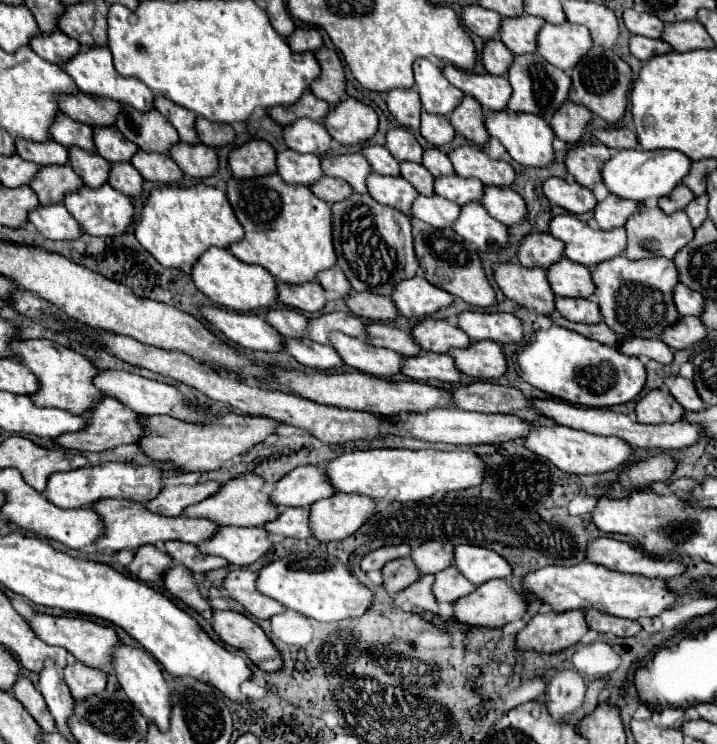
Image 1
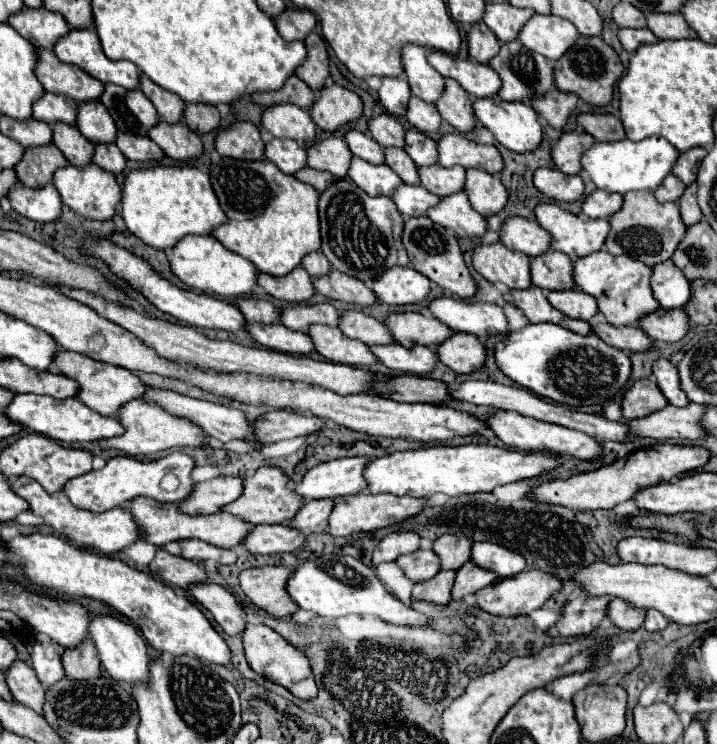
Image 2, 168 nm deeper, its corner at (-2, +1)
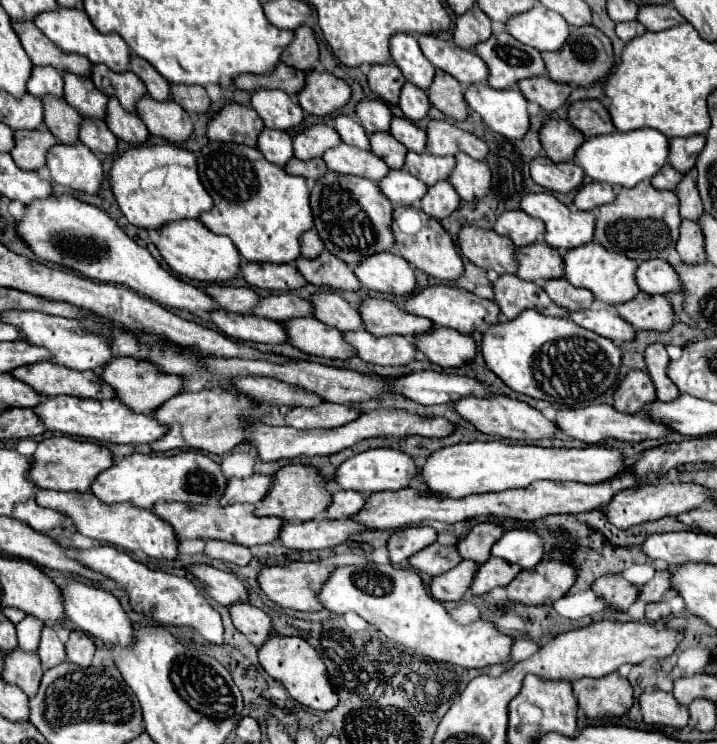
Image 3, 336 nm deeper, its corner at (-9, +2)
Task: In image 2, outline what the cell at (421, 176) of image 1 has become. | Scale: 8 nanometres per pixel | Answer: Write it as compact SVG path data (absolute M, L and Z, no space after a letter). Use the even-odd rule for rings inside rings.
M383 148L385 152L385 164L405 182L405 184L419 184L417 178L417 166L407 156L403 148Z

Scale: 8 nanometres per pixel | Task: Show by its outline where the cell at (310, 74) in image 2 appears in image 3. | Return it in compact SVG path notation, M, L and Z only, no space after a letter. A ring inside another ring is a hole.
M308 25L298 27L294 41L284 49L282 61L294 69L300 69L304 73L312 71L316 63L320 61L320 49L314 37L314 31Z

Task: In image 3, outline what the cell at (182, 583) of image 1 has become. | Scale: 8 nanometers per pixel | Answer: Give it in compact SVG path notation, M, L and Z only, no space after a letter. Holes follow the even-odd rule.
M234 603L228 607L234 627L242 631L256 647L260 647L272 633L270 617L250 603Z

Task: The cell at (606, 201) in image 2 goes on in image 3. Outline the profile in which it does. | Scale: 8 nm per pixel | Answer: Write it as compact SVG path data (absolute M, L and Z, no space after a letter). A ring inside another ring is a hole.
M588 183L580 187L574 199L574 207L580 211L592 211L606 203L612 203L614 199L616 199L616 191L608 183Z

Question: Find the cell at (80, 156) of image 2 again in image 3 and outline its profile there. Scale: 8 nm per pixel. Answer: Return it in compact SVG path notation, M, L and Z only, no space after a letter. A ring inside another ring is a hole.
M50 95L42 99L42 103L44 103L44 125L48 127L48 131L54 133L54 137L64 145L78 143L82 125L82 117L78 115L78 111L70 107L64 99L54 99Z

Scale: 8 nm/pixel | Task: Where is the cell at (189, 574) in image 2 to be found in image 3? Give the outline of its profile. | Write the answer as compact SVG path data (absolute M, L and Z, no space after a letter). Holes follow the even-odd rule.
M204 563L192 565L188 567L188 571L196 577L196 581L200 579L200 583L204 583L204 591L224 607L230 607L232 603L238 603L238 601L248 601L246 589L234 573L218 571Z

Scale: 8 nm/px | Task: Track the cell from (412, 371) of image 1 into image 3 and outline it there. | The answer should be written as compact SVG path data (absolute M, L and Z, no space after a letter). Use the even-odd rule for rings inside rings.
M360 329L360 331L348 331L344 333L346 341L356 349L358 357L368 361L368 363L374 363L374 365L408 365L412 361L416 361L416 355L418 355L418 349L414 347L414 337L376 337L376 335L370 335L368 331Z

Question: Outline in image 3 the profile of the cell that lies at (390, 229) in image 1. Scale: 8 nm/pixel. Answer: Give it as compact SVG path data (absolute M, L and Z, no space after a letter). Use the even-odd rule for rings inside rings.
M328 171L322 179L318 179L310 191L310 205L314 213L314 225L324 241L324 247L342 259L348 265L358 265L362 259L378 253L378 251L392 251L394 249L394 235L392 235L392 213L394 207L386 195L378 191L378 183L354 175L338 175L334 171Z

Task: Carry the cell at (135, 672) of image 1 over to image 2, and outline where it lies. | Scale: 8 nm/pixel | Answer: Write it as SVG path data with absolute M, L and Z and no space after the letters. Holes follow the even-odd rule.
M91 612L91 622L89 622L89 632L91 640L99 652L101 664L105 670L111 674L115 680L123 680L129 684L135 682L147 682L149 676L149 656L147 656L147 646L141 634L127 622L113 618L109 614L93 614Z

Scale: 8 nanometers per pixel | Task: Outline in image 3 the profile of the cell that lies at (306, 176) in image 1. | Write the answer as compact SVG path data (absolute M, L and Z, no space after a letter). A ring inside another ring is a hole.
M264 129L258 137L258 149L262 155L274 163L284 167L290 159L294 159L294 147L292 147L292 135L286 131L272 131Z

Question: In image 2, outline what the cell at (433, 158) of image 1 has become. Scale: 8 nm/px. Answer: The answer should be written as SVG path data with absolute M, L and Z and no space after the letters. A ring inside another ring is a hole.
M417 130L405 132L405 152L415 160L417 166L429 166L437 162L437 148L435 142Z

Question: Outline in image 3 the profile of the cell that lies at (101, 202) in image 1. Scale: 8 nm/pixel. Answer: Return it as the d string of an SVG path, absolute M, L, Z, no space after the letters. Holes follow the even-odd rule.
M58 143L48 151L46 165L50 169L52 181L86 195L98 195L104 169L102 161L82 143L62 145Z

